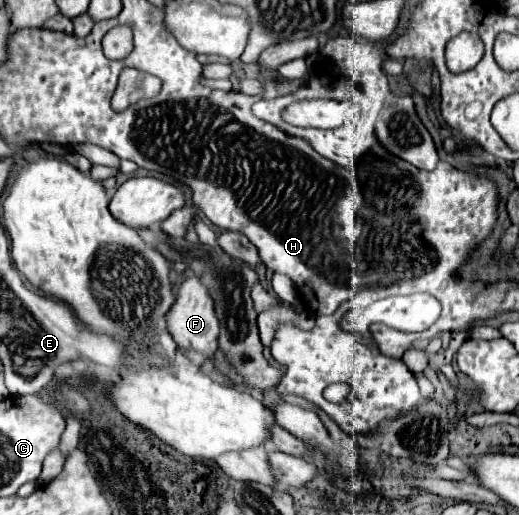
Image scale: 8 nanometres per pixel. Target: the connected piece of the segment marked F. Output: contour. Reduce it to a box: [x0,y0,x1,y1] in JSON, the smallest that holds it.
[167,275,219,357]

